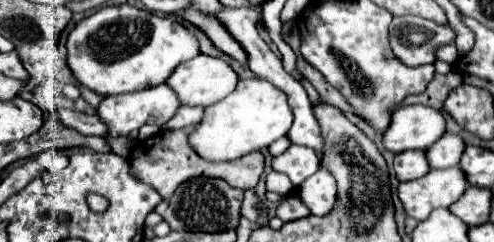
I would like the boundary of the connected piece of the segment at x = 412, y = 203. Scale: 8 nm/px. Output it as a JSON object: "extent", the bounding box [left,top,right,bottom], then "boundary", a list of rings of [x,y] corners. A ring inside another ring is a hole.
{"extent":[398,168,466,220],"boundary":[[[456,168],[430,170],[422,178],[398,184],[398,198],[410,218],[426,220],[434,208],[448,208],[466,190],[464,172]]]}

